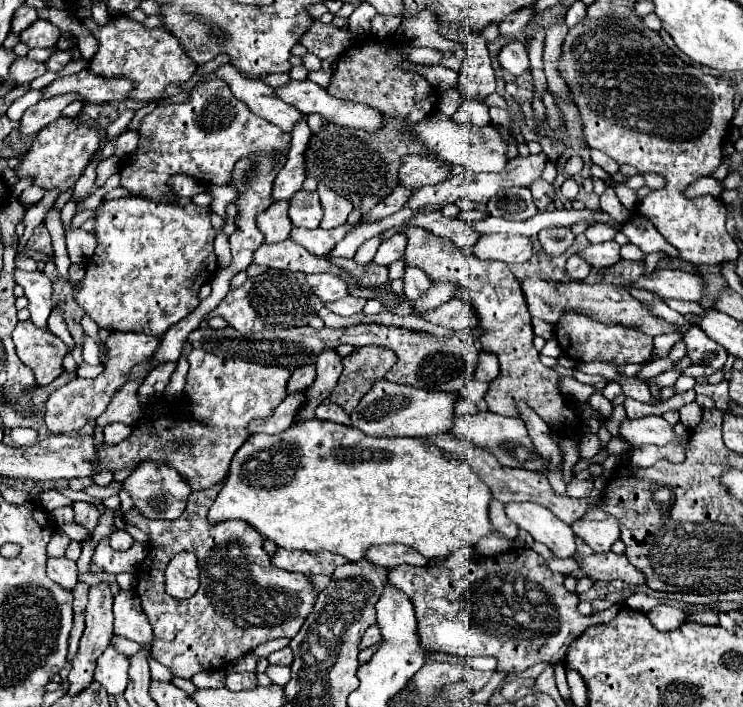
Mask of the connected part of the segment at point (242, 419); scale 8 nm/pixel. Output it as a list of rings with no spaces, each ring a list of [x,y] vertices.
[[[202,348],[192,350],[188,354],[188,364],[190,364],[190,370],[188,370],[186,388],[184,388],[186,396],[184,396],[182,410],[178,412],[178,416],[162,418],[162,420],[154,422],[152,428],[146,428],[138,422],[132,428],[132,434],[126,440],[122,440],[120,444],[116,444],[116,446],[100,444],[98,456],[110,470],[118,472],[122,468],[132,468],[132,464],[140,464],[142,460],[154,460],[154,462],[166,460],[168,466],[172,466],[180,474],[184,474],[184,478],[190,482],[192,490],[202,490],[202,488],[208,488],[208,486],[220,482],[228,472],[228,466],[230,466],[238,446],[242,446],[242,442],[248,438],[248,430],[246,430],[248,422],[254,418],[270,416],[274,406],[278,406],[278,402],[282,402],[286,398],[286,382],[292,374],[292,370],[282,368],[282,366],[260,366],[260,364],[252,364],[252,362],[244,362],[244,360],[220,358],[220,356],[208,354]]]

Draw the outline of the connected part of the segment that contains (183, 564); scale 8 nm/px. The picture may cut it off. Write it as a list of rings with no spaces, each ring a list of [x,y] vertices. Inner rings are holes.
[[[180,552],[166,566],[166,592],[174,598],[190,598],[200,586],[198,558],[192,552]]]

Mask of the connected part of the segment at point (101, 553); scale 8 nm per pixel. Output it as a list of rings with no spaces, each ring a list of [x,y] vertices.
[[[102,538],[92,556],[92,564],[98,566],[106,574],[118,574],[122,570],[136,570],[142,558],[146,558],[147,555],[147,544],[135,541],[127,551],[118,552],[110,548],[108,538]]]

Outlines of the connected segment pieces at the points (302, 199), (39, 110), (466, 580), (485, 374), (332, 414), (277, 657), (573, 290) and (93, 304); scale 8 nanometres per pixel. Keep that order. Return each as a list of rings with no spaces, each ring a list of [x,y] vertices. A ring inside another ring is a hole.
[[[296,192],[290,198],[290,220],[294,226],[302,228],[318,228],[322,222],[322,204],[318,200],[316,192]]]
[[[62,94],[58,98],[40,100],[38,104],[30,106],[20,118],[20,128],[18,130],[20,130],[22,140],[32,138],[38,130],[42,130],[50,122],[54,122],[62,114],[66,104],[70,104],[72,100],[78,100],[78,98],[74,98],[74,94]]]
[[[464,546],[462,550],[450,554],[450,558],[446,558],[442,566],[432,566],[432,568],[418,568],[410,564],[396,566],[388,572],[388,580],[396,584],[400,590],[404,590],[412,600],[418,620],[416,632],[420,646],[424,650],[456,654],[466,658],[496,656],[498,670],[504,672],[522,672],[538,662],[546,662],[546,664],[562,662],[572,640],[576,640],[592,624],[610,622],[620,610],[620,604],[612,604],[602,612],[596,612],[592,616],[582,616],[578,612],[578,594],[568,592],[562,584],[564,576],[550,572],[546,560],[530,548],[516,548],[512,552],[486,558],[486,556],[478,556],[472,546]],[[482,598],[496,598],[496,604],[484,606]]]
[[[480,352],[480,358],[478,358],[478,366],[476,366],[476,372],[474,372],[474,378],[476,380],[482,380],[482,382],[492,382],[496,376],[500,374],[500,366],[498,366],[498,358],[494,354],[488,354],[488,352]]]
[[[322,402],[322,406],[318,406],[318,410],[316,410],[316,418],[330,420],[336,424],[350,424],[350,416],[334,402]]]
[[[288,646],[282,648],[282,650],[276,650],[276,652],[272,652],[268,656],[268,662],[270,664],[280,664],[280,666],[290,666],[290,662],[292,662],[292,650]]]
[[[528,276],[520,280],[520,286],[522,286],[530,314],[536,318],[542,318],[548,324],[556,324],[564,308],[574,308],[574,310],[584,310],[584,314],[594,314],[594,318],[598,318],[600,322],[626,322],[626,324],[638,326],[640,330],[646,330],[646,334],[652,334],[652,336],[676,332],[674,324],[668,324],[662,318],[650,316],[644,310],[644,306],[628,294],[624,286],[586,284],[586,282],[552,282],[542,276]]]
[[[138,196],[106,200],[96,216],[94,234],[98,238],[98,246],[94,256],[86,262],[86,276],[74,292],[74,298],[90,314],[90,318],[106,330],[164,334],[198,306],[200,286],[210,282],[218,268],[214,252],[210,252],[210,240],[216,236],[210,224],[210,206],[180,206],[152,202]]]

